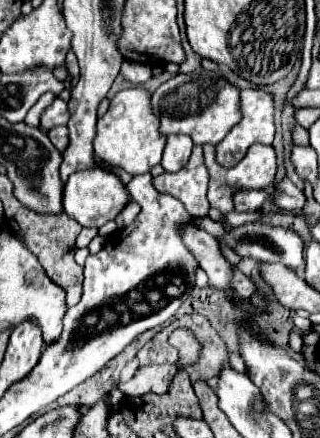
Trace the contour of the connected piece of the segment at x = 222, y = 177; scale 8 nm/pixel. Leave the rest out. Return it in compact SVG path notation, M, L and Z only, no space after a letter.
M213 145L203 147L203 155L205 155L205 167L209 171L207 199L209 199L211 207L219 209L221 213L231 211L231 201L233 201L233 195L237 191L243 191L243 189L267 189L269 185L273 185L277 163L275 163L275 151L273 151L271 145L269 147L267 145L255 145L255 147L251 147L247 151L247 155L233 169L225 169L225 167L219 167L215 163L215 149L213 149Z

